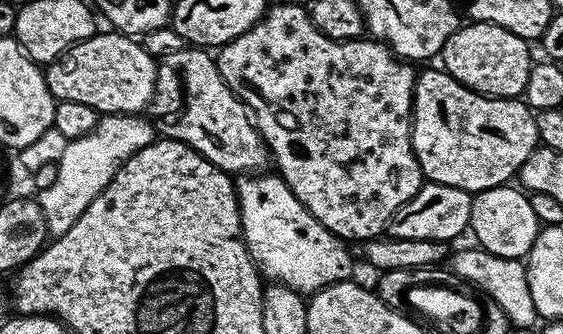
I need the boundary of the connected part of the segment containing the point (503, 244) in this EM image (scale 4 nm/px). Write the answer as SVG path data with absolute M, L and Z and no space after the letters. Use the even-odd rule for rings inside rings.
M514 185L480 190L471 199L470 233L475 233L475 238L479 241L476 243L482 249L493 252L497 256L526 259L540 229L541 223L537 220L537 216L533 216L530 197Z

